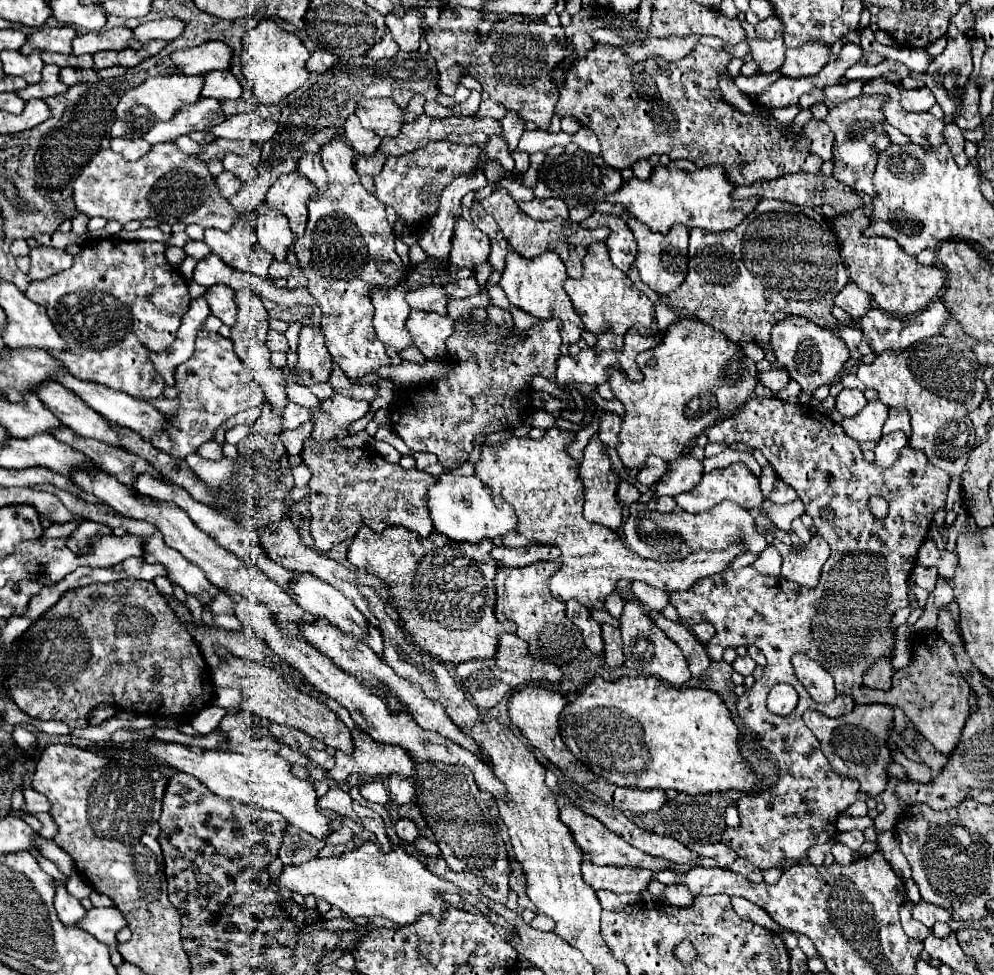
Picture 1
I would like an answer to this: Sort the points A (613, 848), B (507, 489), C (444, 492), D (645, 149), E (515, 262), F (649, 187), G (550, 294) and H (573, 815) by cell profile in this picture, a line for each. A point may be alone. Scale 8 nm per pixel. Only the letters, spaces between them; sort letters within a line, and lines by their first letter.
A H
B
C
D
E G
F

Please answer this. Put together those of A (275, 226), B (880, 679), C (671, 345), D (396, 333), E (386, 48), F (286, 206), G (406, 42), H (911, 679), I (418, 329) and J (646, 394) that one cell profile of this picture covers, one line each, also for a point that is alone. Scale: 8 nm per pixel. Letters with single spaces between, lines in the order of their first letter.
A
B
C J
D
E
F
G
H
I

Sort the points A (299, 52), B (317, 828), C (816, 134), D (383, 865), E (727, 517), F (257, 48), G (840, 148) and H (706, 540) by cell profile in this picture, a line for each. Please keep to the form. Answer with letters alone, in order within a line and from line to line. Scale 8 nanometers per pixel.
A F
B
C
D
E H
G

